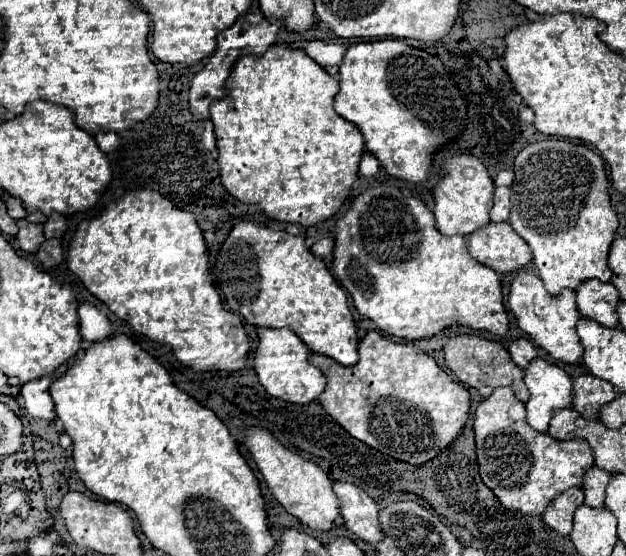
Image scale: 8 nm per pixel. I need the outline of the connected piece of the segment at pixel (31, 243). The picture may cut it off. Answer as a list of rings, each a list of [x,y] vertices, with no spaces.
[[[18,220],[16,224],[20,228],[16,240],[18,240],[18,246],[22,248],[22,252],[26,252],[26,254],[38,252],[40,244],[46,240],[42,226],[40,224],[32,224],[28,220]]]

